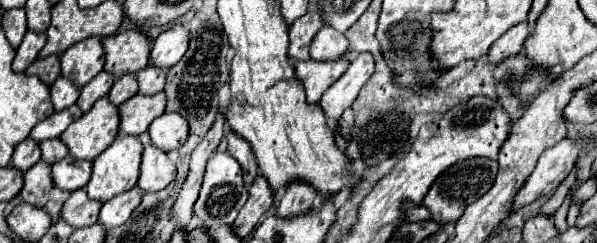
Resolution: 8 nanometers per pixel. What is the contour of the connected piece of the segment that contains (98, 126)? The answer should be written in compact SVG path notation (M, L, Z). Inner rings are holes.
M107 96L97 100L93 108L75 120L61 140L67 144L69 154L81 160L95 160L119 134L119 106L111 104Z

